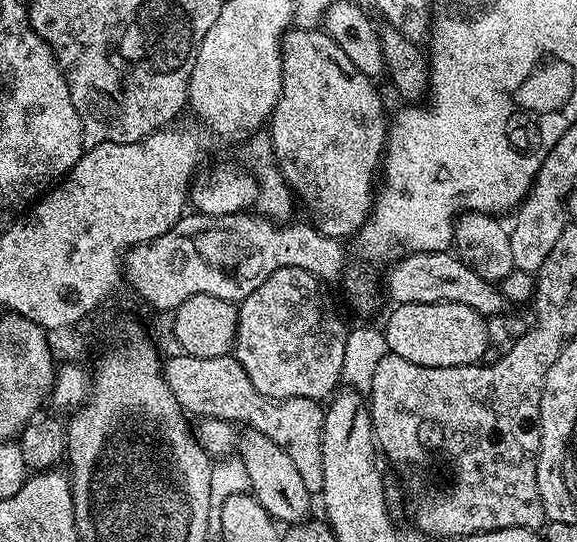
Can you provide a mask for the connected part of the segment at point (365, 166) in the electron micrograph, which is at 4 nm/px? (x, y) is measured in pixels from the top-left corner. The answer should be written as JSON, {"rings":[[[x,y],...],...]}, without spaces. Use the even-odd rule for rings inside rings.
{"rings":[[[302,27],[286,31],[281,39],[281,92],[279,101],[275,105],[273,114],[267,123],[267,134],[273,146],[273,156],[277,162],[277,167],[283,173],[285,184],[293,192],[296,202],[305,206],[305,211],[310,215],[312,226],[324,235],[329,235],[333,239],[342,241],[348,240],[347,237],[356,236],[361,230],[361,226],[369,219],[369,213],[373,209],[375,202],[375,183],[373,187],[373,174],[378,174],[379,164],[383,159],[385,141],[387,138],[387,115],[385,119],[385,107],[381,104],[381,95],[373,88],[374,80],[365,76],[355,67],[354,62],[343,53],[343,49],[336,44],[336,41],[324,29],[308,31]]]}

